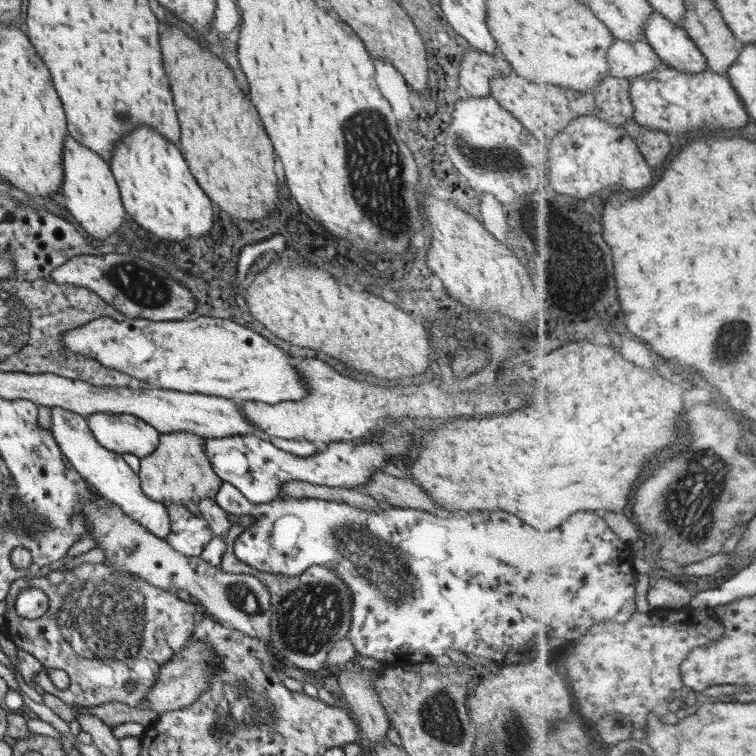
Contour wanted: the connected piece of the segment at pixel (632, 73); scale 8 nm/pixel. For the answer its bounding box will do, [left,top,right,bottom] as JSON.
[609,38,666,82]

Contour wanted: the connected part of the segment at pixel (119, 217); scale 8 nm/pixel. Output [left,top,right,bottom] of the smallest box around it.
[59,134,126,240]

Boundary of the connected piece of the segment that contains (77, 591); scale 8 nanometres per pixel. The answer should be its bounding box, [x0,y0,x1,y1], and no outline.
[5,563,197,707]

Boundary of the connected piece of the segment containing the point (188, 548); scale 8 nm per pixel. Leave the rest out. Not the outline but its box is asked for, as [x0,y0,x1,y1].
[162,501,214,557]

